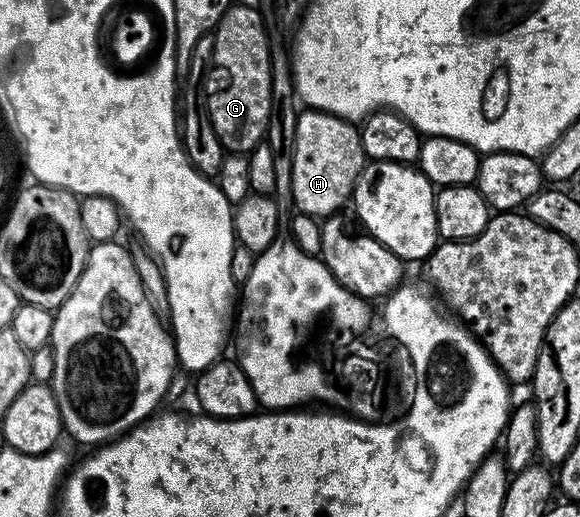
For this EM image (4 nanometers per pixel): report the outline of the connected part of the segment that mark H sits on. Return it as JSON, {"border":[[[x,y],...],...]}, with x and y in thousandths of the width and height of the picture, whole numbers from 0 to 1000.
{"border":[[[522,213],[514,240],[507,246],[507,309],[500,315],[500,369],[507,375],[507,393],[512,406],[522,416],[543,420],[569,420],[590,398],[605,391],[610,364],[617,358],[617,346],[624,340],[634,309],[624,288],[624,265],[619,248],[602,230],[588,230],[564,215]]]}

